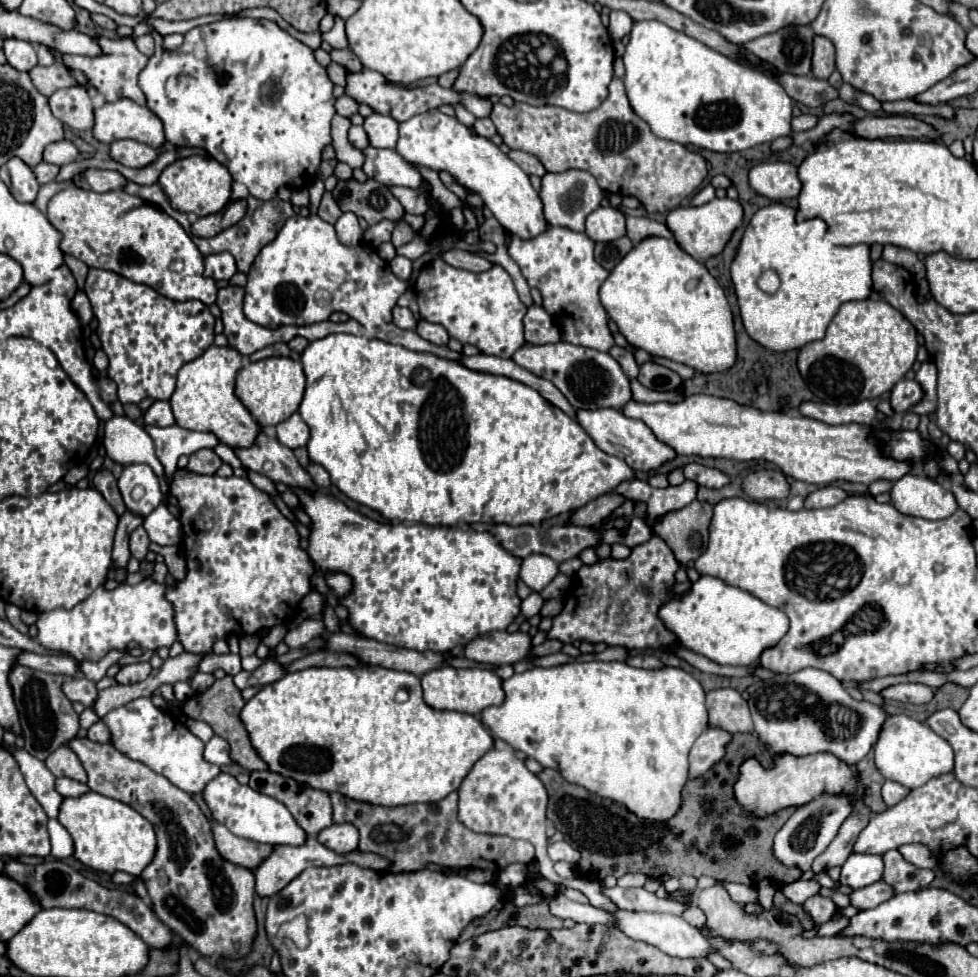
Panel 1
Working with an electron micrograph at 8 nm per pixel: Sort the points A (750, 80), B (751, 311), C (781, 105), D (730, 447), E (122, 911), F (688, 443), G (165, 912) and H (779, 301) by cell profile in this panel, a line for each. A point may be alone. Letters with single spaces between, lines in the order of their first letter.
A C
B H
D F
E
G

